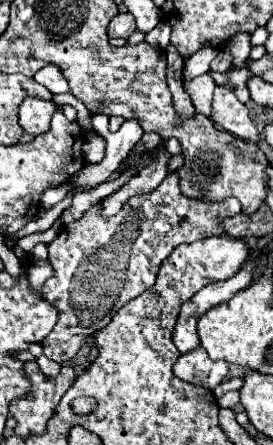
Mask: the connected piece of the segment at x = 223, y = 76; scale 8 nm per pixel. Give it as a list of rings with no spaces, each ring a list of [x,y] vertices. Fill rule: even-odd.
[[[230,68],[226,72],[216,72],[212,74],[212,78],[216,80],[216,84],[222,84],[222,86],[232,86],[234,88],[234,94],[246,104],[250,102],[250,92],[248,92],[248,86],[246,86],[246,80],[252,76],[252,72],[248,72],[246,68]]]

